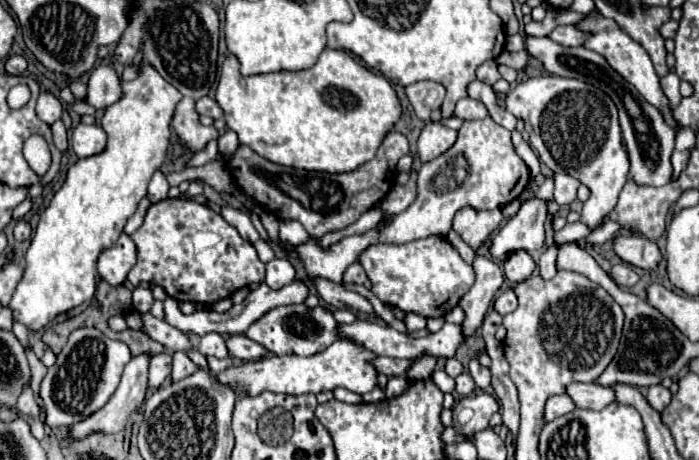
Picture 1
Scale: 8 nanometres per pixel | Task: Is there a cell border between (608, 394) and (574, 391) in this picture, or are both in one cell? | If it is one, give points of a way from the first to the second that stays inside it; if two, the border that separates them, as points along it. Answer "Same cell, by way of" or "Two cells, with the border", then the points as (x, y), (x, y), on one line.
Same cell, by way of (591, 396)

